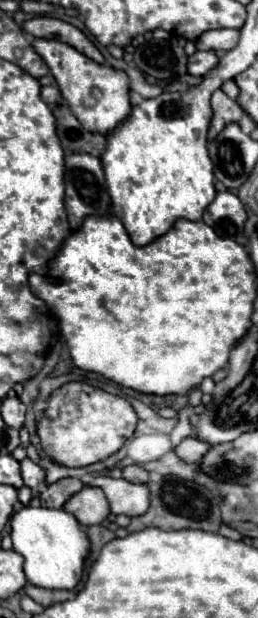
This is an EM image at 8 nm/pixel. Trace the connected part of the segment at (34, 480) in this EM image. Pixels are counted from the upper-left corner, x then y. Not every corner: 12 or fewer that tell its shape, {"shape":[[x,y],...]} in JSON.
{"shape":[[21,460],[21,476],[29,488],[43,484],[43,470]]}

